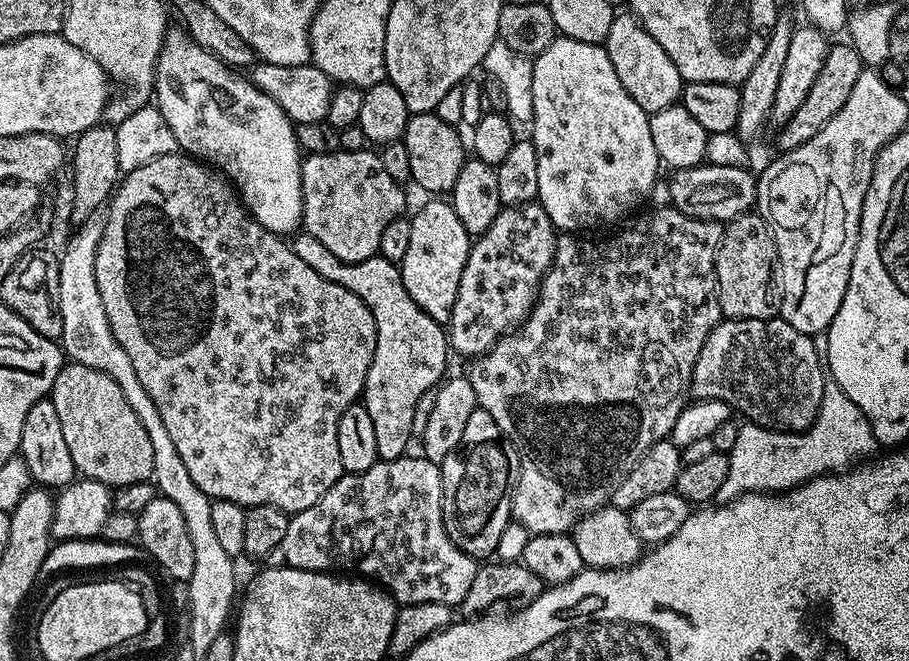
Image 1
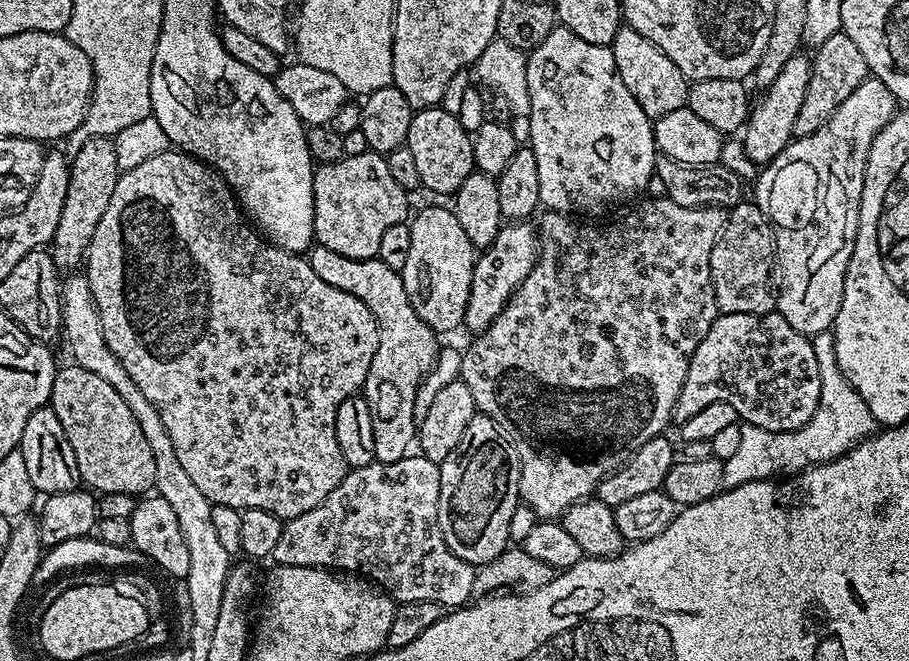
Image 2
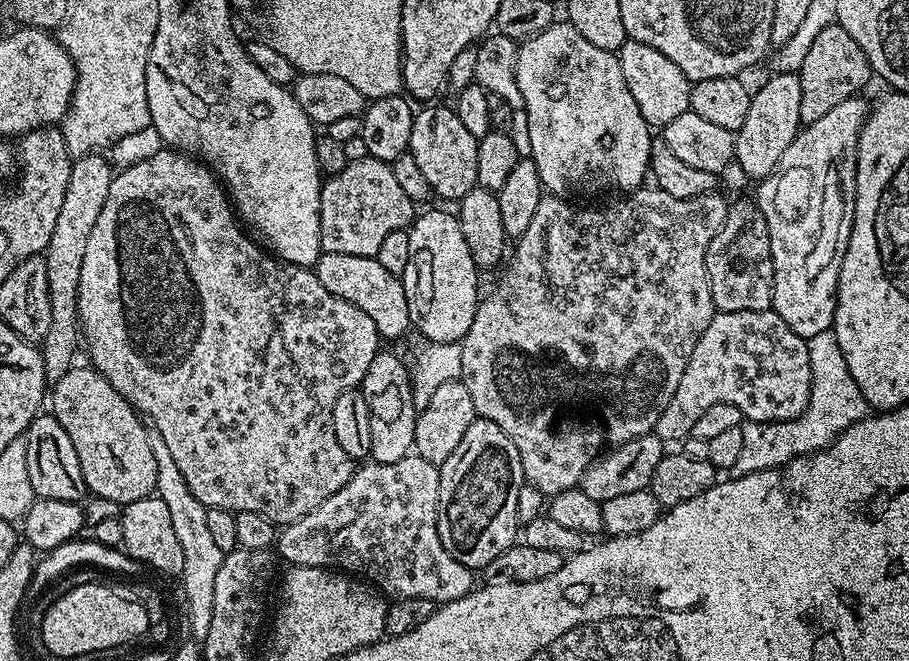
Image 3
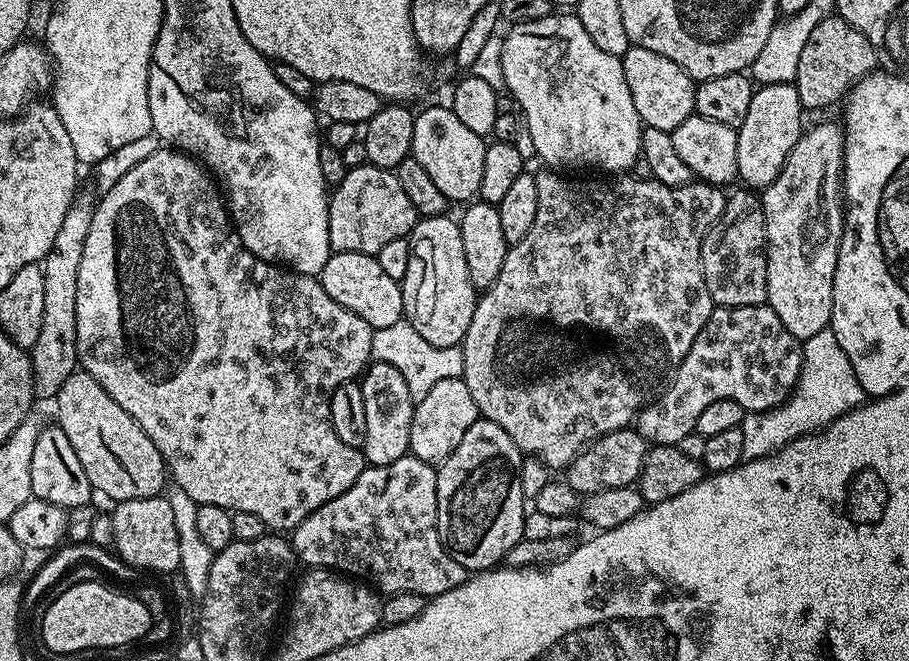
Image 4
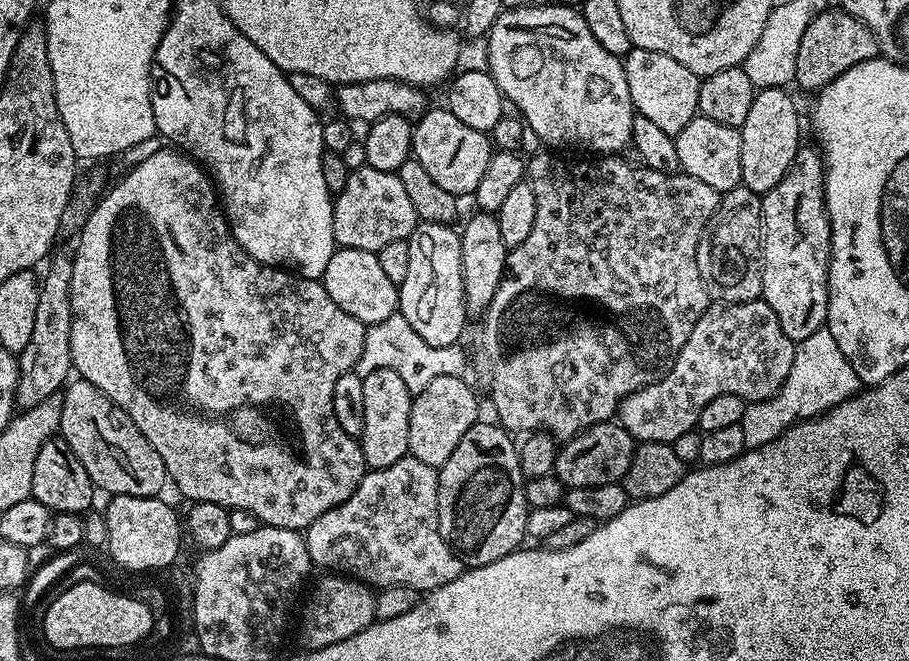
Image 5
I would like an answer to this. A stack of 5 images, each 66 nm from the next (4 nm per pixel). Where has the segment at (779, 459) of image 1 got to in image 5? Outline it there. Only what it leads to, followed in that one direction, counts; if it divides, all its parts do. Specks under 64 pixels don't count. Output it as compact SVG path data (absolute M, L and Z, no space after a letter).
M826 326L820 328L815 336L797 343L794 366L790 366L790 374L780 389L770 398L757 400L745 407L740 425L746 437L746 449L761 448L766 446L766 442L774 442L774 438L782 435L787 428L804 420L816 419L855 396L861 388L858 374L854 374L854 366L846 362L846 354L842 354L838 342L834 342L834 334L830 334Z

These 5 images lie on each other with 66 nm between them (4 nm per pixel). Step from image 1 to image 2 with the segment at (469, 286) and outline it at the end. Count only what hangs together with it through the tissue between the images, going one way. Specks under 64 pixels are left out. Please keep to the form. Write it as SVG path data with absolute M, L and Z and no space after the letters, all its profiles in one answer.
M508 222L501 227L498 238L494 238L494 242L490 242L490 246L477 255L474 274L470 278L470 302L466 302L463 323L465 329L469 328L472 334L482 333L488 329L490 322L494 322L494 318L498 318L498 314L502 314L506 302L516 293L516 288L524 281L526 274L530 274L530 270L536 265L537 251L538 228L535 223Z

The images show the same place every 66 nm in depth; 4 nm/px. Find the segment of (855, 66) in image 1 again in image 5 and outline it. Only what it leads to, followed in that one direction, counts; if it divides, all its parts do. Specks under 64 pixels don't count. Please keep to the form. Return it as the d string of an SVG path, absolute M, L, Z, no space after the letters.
M829 6L810 26L806 26L806 34L802 34L802 42L798 45L798 66L796 67L795 87L805 88L809 94L815 94L834 78L846 74L850 66L858 66L858 62L875 60L880 56L880 47L874 34L858 18L854 18L839 6Z

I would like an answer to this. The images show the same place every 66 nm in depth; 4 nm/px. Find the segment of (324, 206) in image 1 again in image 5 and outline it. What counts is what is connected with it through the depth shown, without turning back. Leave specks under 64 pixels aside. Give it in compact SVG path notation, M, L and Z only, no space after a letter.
M367 166L348 173L346 186L335 193L332 217L334 238L339 247L374 253L380 252L389 242L407 240L418 223L416 211L399 175Z

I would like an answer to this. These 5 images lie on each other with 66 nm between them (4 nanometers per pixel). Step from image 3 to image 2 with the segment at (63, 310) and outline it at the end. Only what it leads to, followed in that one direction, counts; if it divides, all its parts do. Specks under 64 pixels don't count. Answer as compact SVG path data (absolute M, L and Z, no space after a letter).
M89 136L88 141L75 150L77 152L71 153L68 166L70 182L66 186L66 203L62 205L62 218L58 218L58 230L54 230L50 245L52 261L57 270L76 270L79 264L81 267L94 238L94 230L98 230L98 222L102 222L106 206L110 206L110 198L114 195L114 186L121 173L109 137Z

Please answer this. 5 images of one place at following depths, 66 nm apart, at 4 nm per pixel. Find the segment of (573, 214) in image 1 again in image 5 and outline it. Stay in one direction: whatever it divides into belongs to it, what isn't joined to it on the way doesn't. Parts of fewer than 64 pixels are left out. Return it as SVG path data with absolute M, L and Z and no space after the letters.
M546 2L537 8L509 8L497 18L486 37L489 50L487 71L491 72L494 82L498 82L500 93L506 98L510 98L519 107L527 131L531 135L533 132L544 143L541 145L552 150L560 150L556 148L585 148L588 151L585 153L588 154L620 154L623 153L624 147L627 149L631 145L634 109L630 98L630 86L626 86L626 74L621 57L610 54L610 50L602 50L602 46L598 46L594 34L590 34L590 26L586 26L583 15L577 9L575 12L574 9L567 8L564 4L552 4L552 2Z

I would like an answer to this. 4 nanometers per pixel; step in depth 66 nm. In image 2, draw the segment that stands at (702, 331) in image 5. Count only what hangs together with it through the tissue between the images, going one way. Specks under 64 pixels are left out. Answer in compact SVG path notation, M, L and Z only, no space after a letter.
M779 311L767 312L764 316L725 312L717 315L710 330L706 330L706 338L702 338L698 350L694 350L690 358L686 382L682 382L678 402L674 402L672 420L682 425L713 402L730 402L743 423L762 426L762 430L771 432L793 432L814 418L821 390L815 343L794 330L794 326L790 326L790 322L786 322Z

